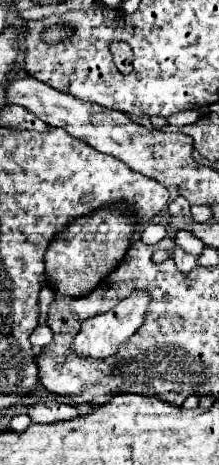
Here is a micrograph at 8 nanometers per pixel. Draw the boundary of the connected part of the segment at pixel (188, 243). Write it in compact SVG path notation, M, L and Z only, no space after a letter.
M179 230L179 232L175 234L175 244L177 244L179 248L183 248L185 252L193 254L193 256L199 256L201 250L203 250L203 242L201 242L199 238L195 238L191 232L185 232L185 230Z

